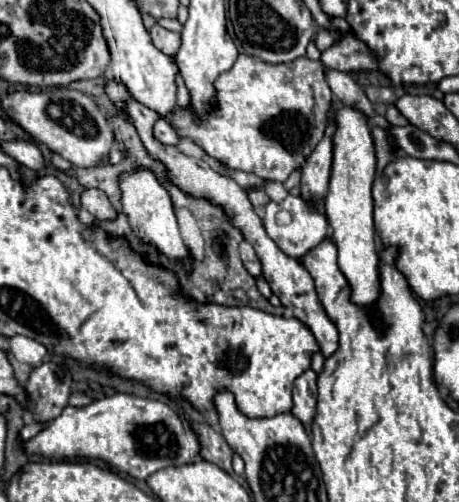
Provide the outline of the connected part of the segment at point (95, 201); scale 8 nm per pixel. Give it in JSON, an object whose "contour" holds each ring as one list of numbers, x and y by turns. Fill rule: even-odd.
{"contour":[[86,188,80,196,80,206,84,210,88,210,94,218,100,218,100,220,114,218,114,208,112,208,108,196,98,188]]}

